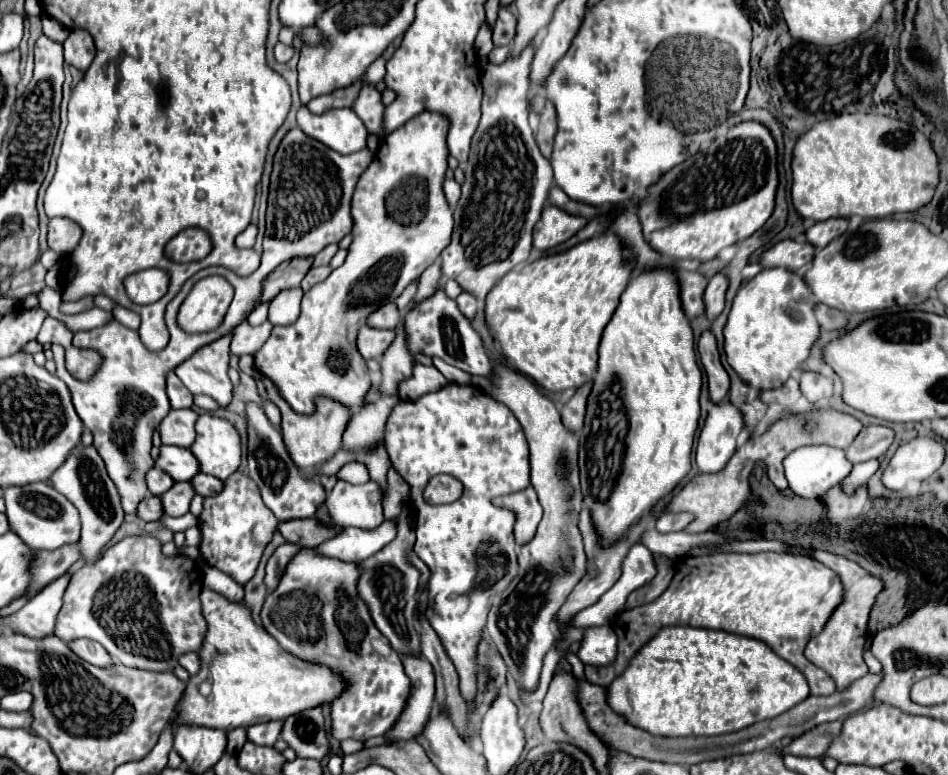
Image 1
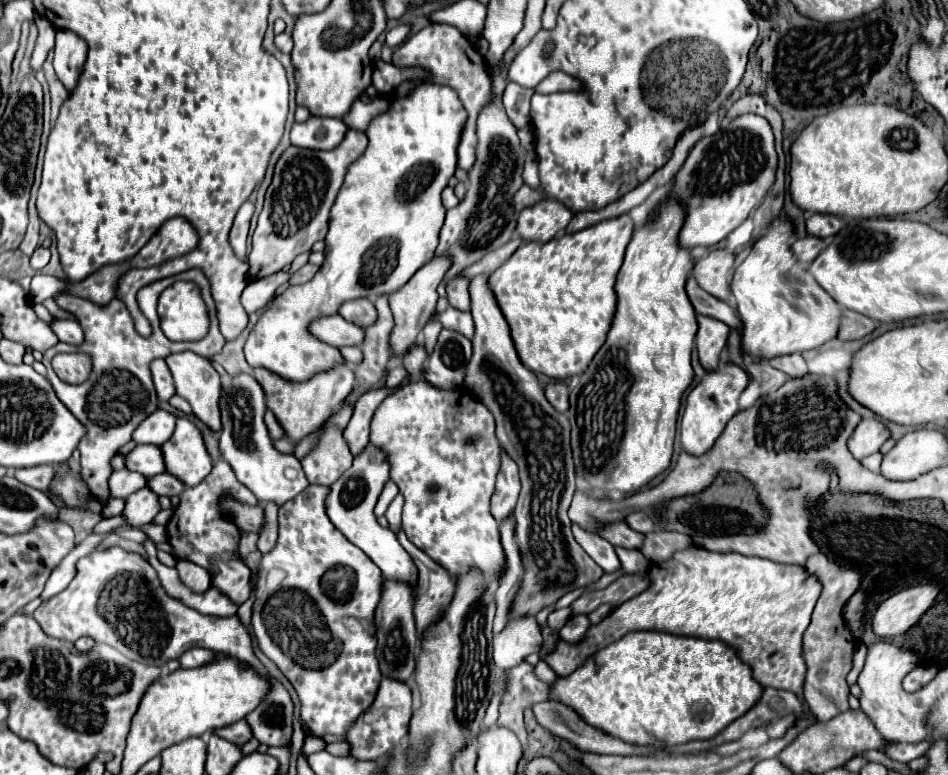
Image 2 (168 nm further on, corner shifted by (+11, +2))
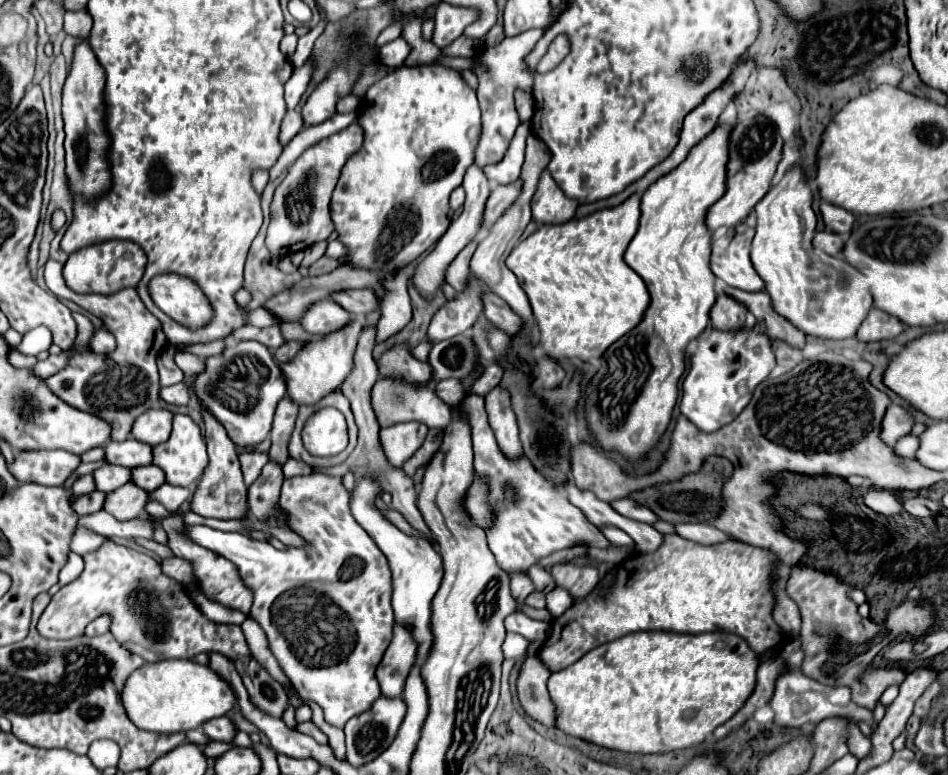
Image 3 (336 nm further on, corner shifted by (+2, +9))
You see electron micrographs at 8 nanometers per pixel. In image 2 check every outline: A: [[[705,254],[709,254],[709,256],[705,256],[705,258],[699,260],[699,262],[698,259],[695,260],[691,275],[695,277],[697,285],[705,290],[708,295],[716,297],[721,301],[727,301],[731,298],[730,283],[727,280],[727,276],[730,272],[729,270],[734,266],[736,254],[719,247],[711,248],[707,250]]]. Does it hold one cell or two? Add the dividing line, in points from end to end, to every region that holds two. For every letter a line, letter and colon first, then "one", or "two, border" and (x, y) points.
A: one

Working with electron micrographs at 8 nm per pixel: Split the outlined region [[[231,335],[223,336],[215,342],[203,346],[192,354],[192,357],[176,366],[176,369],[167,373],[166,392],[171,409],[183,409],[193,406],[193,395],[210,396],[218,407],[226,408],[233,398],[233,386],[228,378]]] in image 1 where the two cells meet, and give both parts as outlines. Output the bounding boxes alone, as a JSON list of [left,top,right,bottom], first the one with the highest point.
[[173,335,233,408],[166,371,193,409]]

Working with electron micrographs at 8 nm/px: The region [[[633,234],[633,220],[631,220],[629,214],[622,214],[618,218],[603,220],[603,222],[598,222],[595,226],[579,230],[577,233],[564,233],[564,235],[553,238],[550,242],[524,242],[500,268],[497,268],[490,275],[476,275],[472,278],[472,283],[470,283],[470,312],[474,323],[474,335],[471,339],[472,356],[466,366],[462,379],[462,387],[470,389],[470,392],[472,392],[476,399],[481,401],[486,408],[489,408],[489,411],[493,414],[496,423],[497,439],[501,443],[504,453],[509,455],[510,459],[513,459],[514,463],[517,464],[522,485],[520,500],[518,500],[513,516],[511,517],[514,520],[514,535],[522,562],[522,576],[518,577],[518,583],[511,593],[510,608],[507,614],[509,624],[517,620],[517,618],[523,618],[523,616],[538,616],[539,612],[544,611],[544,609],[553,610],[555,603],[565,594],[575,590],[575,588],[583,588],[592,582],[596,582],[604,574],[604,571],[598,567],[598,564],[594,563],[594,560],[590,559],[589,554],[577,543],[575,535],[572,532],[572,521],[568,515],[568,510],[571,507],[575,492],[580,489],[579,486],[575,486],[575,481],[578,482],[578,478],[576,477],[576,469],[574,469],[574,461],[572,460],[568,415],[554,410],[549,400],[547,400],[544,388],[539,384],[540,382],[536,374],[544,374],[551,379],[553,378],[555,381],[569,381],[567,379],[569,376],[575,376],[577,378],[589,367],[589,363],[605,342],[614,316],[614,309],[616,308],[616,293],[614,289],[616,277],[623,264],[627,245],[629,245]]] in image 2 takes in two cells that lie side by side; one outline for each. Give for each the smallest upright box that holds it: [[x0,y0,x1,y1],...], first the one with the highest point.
[[487,214,633,381],[462,275,604,623]]

